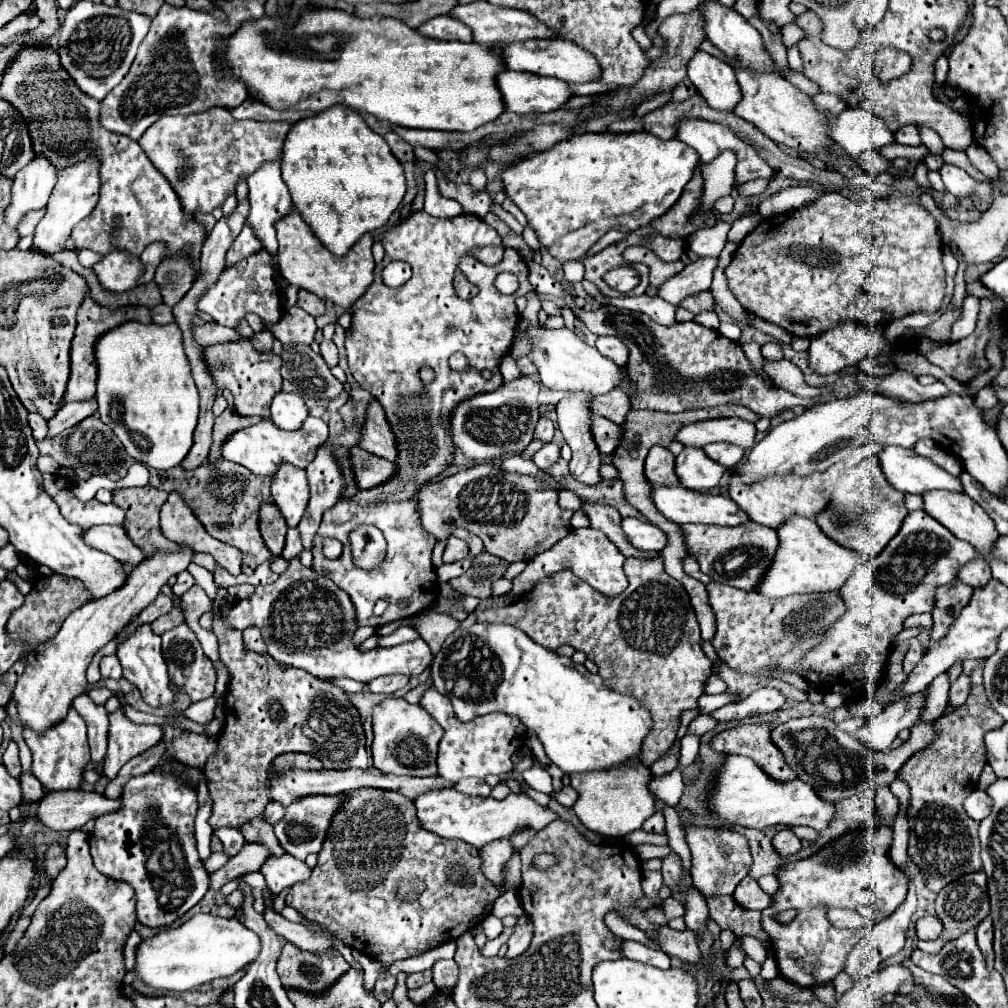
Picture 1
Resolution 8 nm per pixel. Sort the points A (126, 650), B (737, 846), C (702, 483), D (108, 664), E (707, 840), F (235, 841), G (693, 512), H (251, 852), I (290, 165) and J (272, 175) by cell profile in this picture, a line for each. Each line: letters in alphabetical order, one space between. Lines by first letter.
A
B E
C
D
F
G
H
I
J

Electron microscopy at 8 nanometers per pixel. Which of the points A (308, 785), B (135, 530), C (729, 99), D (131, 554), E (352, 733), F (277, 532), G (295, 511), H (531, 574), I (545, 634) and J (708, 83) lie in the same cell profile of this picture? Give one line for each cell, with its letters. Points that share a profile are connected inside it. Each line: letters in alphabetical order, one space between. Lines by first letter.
A
B
C J
D
E
F
G
H
I

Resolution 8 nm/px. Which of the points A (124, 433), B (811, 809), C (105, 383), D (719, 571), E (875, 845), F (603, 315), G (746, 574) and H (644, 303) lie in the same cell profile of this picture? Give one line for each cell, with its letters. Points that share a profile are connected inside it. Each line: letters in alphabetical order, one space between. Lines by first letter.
A C
B
D G
E
F
H

